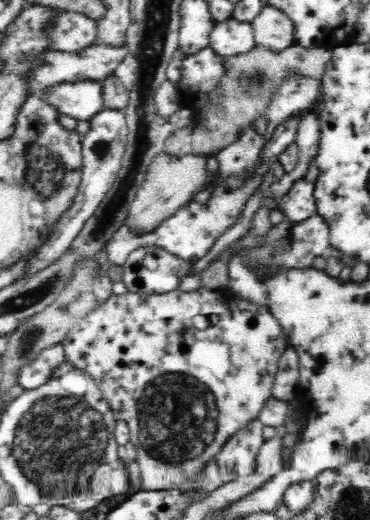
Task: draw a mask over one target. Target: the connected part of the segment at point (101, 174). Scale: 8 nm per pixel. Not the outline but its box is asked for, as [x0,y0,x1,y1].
[27,108,129,272]

